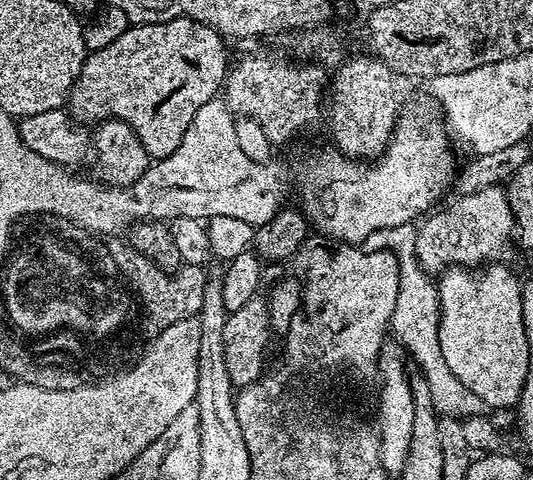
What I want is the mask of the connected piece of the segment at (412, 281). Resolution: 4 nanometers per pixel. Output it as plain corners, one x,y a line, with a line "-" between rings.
414,222
394,226
393,229
377,230
371,233
361,245
364,252
391,251
398,257
400,264
398,291
390,330
399,345
410,356
412,354
419,365
418,370
427,381
431,401
433,401
433,407
438,416
464,419
484,415
487,411
484,402
457,380
441,351
439,290
430,274
425,272
416,260
417,231
418,226

